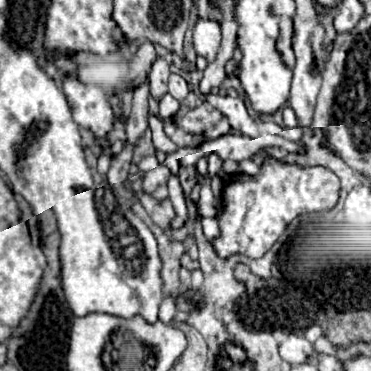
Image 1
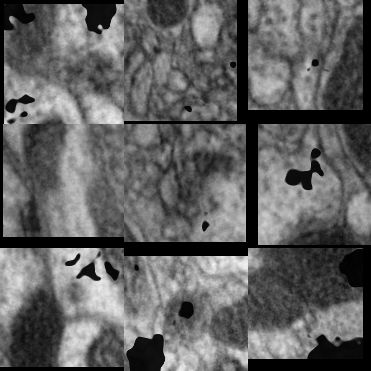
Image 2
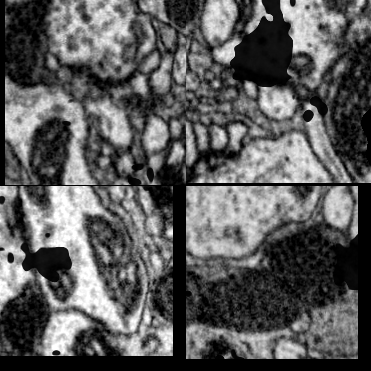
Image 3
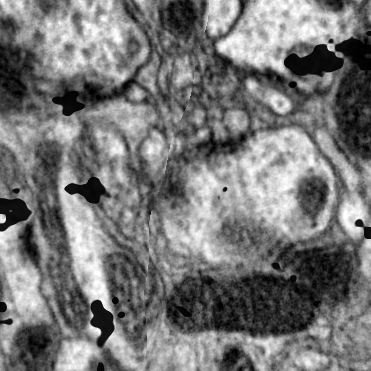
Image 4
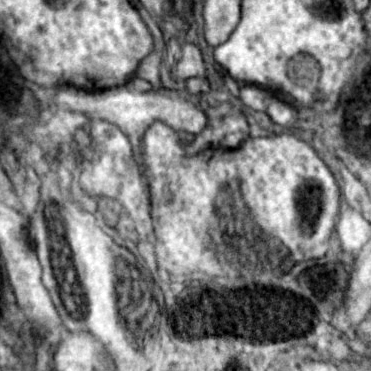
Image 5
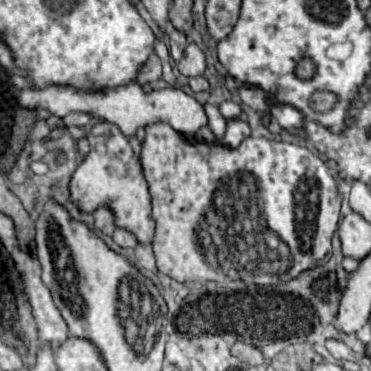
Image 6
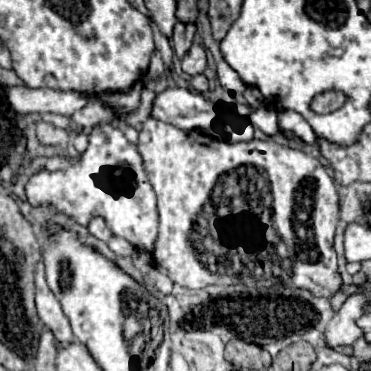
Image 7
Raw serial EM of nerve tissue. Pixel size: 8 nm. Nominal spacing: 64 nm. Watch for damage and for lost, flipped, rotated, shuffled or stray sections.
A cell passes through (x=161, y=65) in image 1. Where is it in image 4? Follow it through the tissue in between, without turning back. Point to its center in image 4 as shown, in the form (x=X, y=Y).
(x=183, y=76)

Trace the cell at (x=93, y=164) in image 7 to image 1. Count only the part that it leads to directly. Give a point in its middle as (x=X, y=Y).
(x=87, y=102)

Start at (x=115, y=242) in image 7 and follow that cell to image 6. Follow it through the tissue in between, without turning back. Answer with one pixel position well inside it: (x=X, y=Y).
(x=122, y=238)

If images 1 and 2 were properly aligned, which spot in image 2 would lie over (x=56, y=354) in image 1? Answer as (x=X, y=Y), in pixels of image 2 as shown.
(x=46, y=353)

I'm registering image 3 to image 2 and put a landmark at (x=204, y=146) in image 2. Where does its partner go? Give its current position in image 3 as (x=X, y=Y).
(x=206, y=149)

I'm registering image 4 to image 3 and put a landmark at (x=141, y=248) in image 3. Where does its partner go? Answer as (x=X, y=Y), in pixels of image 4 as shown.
(x=155, y=254)

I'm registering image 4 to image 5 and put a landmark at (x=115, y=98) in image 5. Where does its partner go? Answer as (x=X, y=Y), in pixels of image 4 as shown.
(x=114, y=107)

